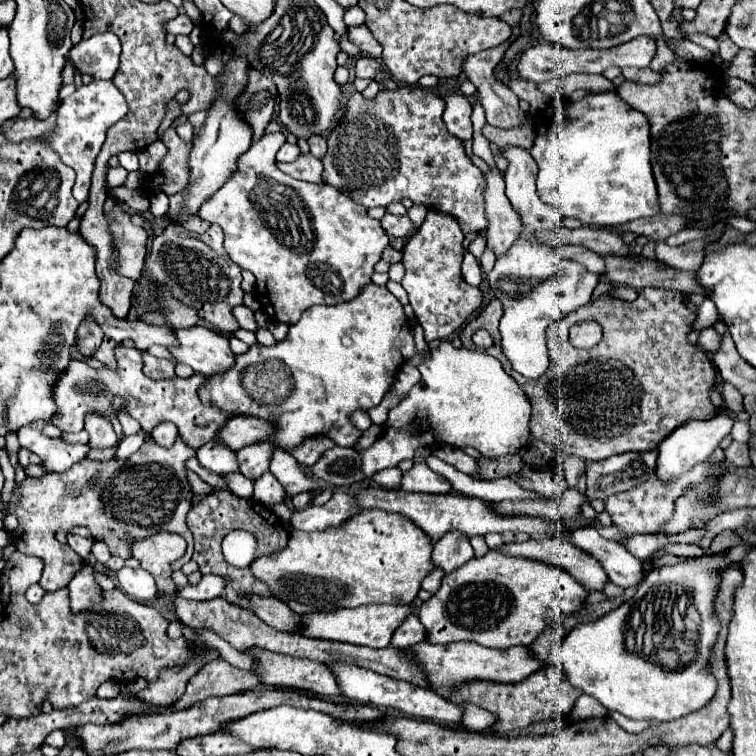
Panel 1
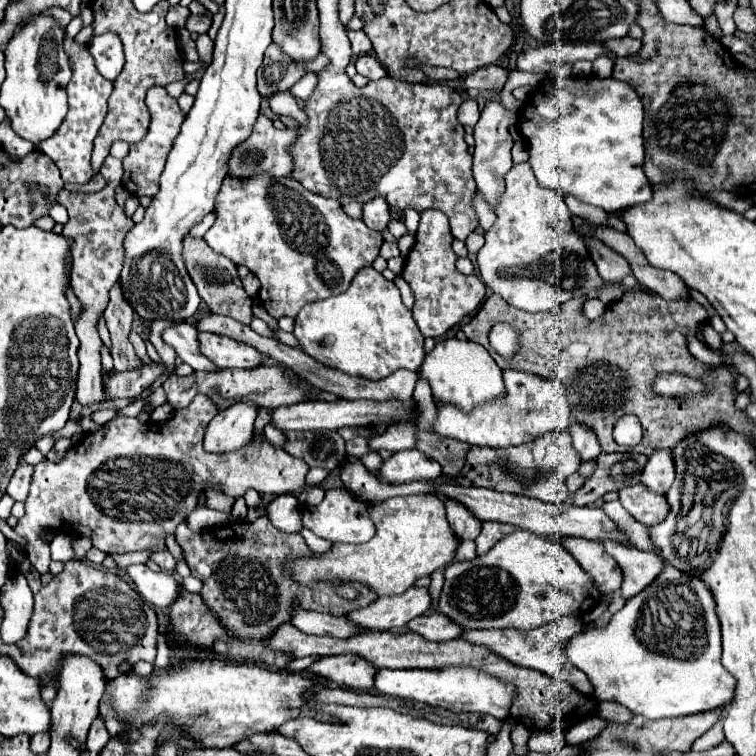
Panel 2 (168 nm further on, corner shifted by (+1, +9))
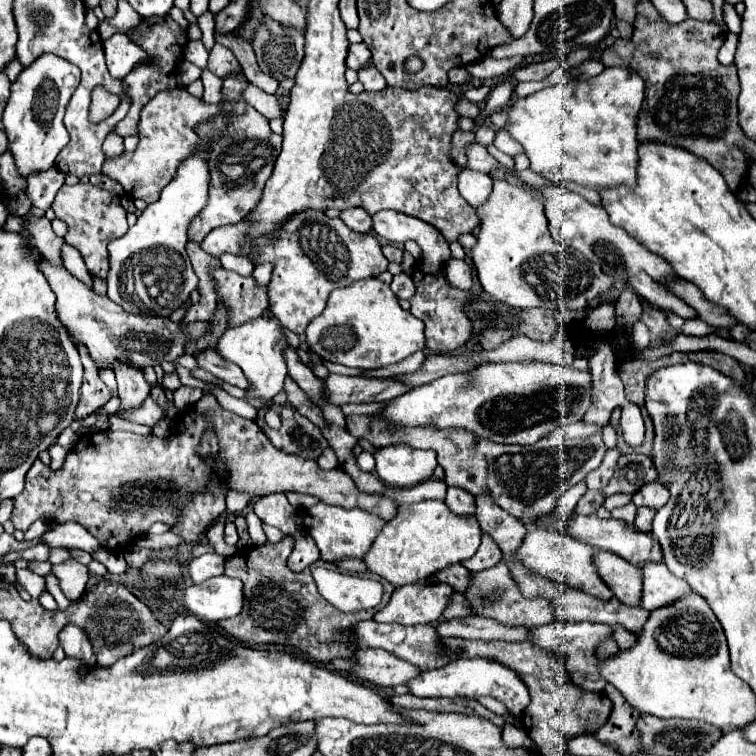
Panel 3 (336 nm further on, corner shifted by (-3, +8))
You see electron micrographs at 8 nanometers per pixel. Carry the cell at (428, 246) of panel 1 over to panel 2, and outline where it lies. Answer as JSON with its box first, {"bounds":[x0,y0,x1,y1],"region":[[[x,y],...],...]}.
{"bounds":[402,211,486,337],"region":[[[424,211],[420,217],[420,227],[416,231],[416,243],[406,257],[406,267],[402,271],[404,281],[414,293],[414,319],[424,337],[442,337],[450,327],[458,325],[464,315],[470,315],[484,299],[486,287],[478,277],[466,277],[456,271],[456,253],[452,251],[452,233],[448,227],[448,217],[440,211]]]}

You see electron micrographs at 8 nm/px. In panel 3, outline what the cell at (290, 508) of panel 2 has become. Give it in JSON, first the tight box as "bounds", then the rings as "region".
{"bounds":[254,494,302,534],"region":[[[268,494],[264,498],[258,498],[254,504],[254,512],[262,522],[280,528],[284,534],[296,534],[302,528],[300,514],[288,502],[286,494]]]}

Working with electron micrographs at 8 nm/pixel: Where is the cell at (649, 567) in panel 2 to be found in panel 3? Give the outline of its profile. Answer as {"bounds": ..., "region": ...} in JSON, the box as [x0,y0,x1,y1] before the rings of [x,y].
{"bounds":[640,562,690,610],"region":[[[662,562],[642,564],[642,580],[644,582],[642,582],[640,606],[644,610],[668,606],[690,590],[688,582],[674,576]]]}

